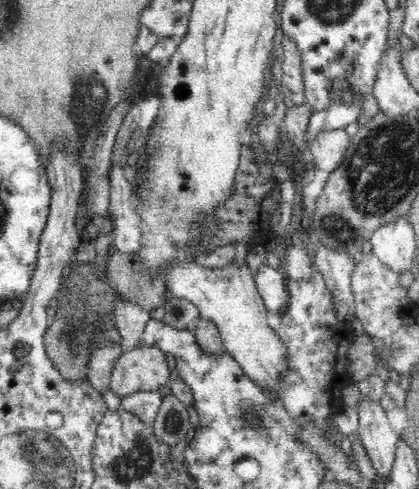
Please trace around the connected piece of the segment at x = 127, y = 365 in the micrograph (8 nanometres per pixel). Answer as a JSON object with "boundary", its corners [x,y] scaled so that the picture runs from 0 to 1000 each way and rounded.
{"boundary":[[[325,708],[296,718],[272,746],[260,793],[286,814],[320,802],[377,798],[382,789],[403,787],[406,753],[387,716],[372,708]]]}

